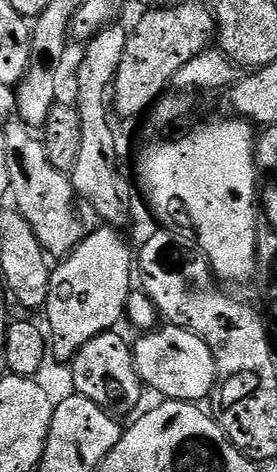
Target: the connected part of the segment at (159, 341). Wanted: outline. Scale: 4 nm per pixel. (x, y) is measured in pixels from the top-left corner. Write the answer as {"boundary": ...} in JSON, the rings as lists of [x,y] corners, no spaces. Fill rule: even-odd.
{"boundary":[[[170,324],[156,328],[134,339],[133,353],[144,387],[151,389],[152,386],[157,393],[163,394],[159,396],[164,399],[199,404],[204,401],[202,398],[210,399],[216,389],[219,369],[215,367],[213,352],[209,344],[205,344],[205,340],[201,340],[201,336],[192,330],[182,330]]]}

